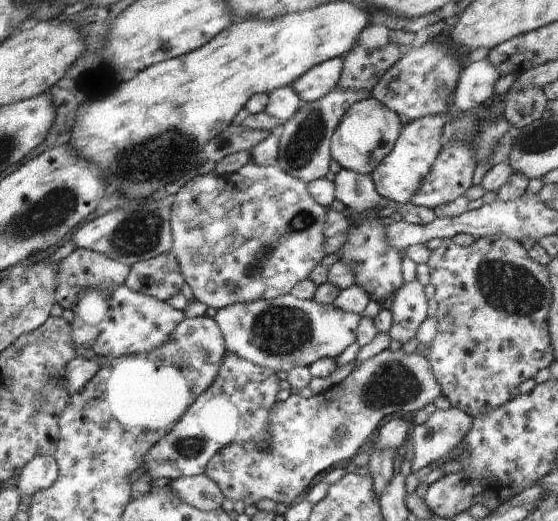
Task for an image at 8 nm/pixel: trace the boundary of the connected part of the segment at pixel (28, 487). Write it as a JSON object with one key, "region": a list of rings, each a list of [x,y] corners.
{"region":[[[33,457],[23,468],[19,477],[18,487],[25,501],[39,491],[53,486],[58,477],[58,466],[54,457]]]}

